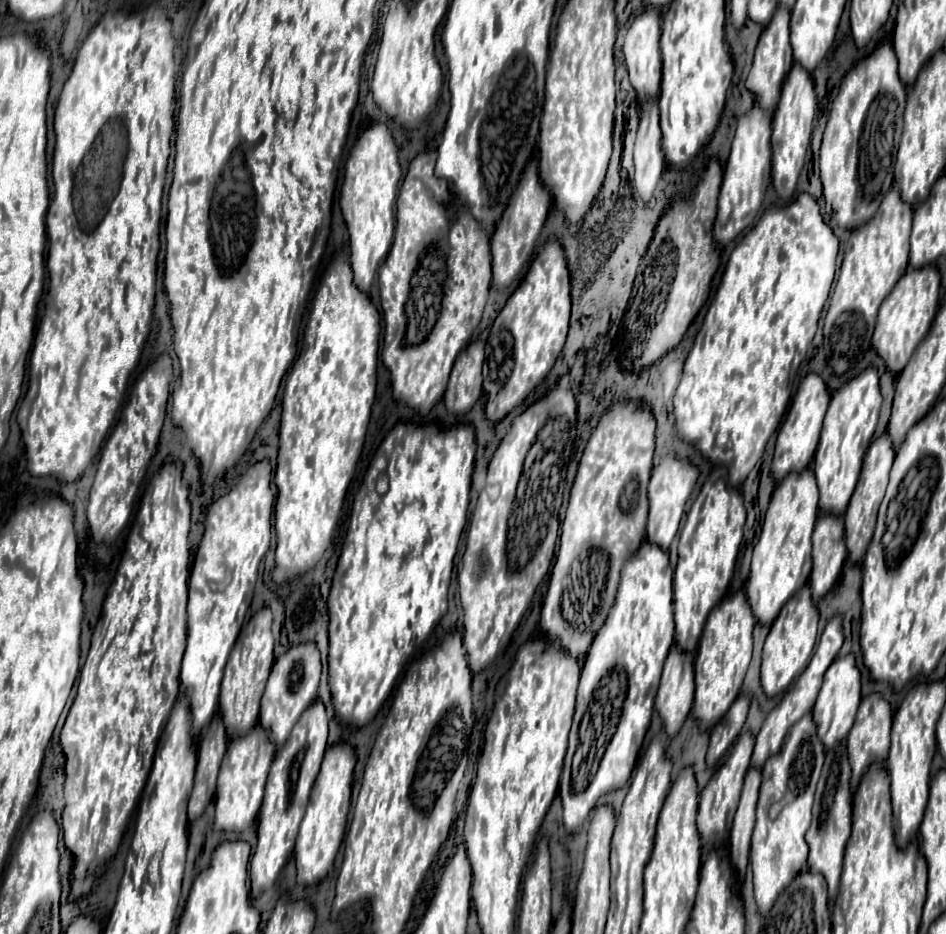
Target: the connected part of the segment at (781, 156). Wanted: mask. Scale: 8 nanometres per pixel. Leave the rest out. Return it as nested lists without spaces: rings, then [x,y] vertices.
[[[799,63],[793,65],[789,71],[785,83],[783,83],[783,95],[779,101],[779,107],[773,117],[773,137],[771,137],[771,147],[773,147],[773,187],[779,193],[779,197],[789,199],[795,189],[797,189],[797,179],[805,163],[805,155],[809,149],[811,141],[811,131],[813,131],[813,119],[815,119],[815,109],[817,109],[817,97],[813,91],[813,79],[811,73],[799,67]]]

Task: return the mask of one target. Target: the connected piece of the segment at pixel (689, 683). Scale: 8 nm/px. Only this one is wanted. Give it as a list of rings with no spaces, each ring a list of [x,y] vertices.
[[[673,647],[665,661],[661,685],[655,697],[655,709],[661,715],[669,737],[677,735],[677,731],[683,727],[693,705],[693,693],[693,657],[683,655],[679,647]]]

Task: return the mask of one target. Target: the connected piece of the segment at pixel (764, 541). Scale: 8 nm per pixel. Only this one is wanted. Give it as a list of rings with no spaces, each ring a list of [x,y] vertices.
[[[811,469],[787,475],[787,479],[777,485],[771,497],[761,537],[753,549],[751,575],[747,583],[749,605],[761,625],[771,625],[779,615],[783,603],[787,603],[787,599],[795,595],[795,591],[799,591],[799,587],[803,587],[803,583],[807,583],[809,579],[811,533],[813,523],[817,521],[817,501],[819,489]]]

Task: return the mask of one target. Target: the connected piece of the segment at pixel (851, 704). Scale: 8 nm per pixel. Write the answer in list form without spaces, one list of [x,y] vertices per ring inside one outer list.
[[[851,653],[845,657],[837,657],[825,673],[821,693],[813,707],[813,721],[817,725],[817,733],[825,749],[833,749],[839,741],[847,737],[847,733],[853,727],[859,701],[861,701],[861,673],[855,665],[855,657]]]

